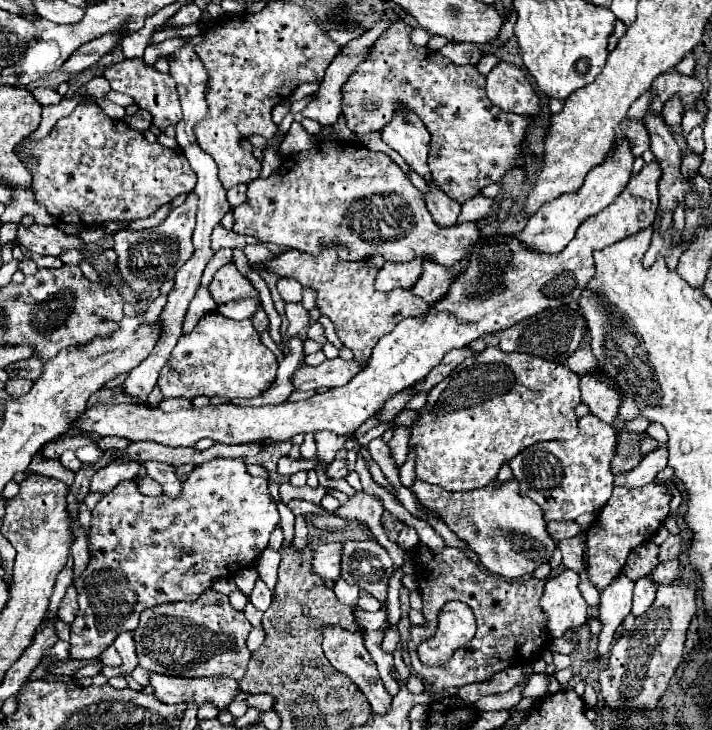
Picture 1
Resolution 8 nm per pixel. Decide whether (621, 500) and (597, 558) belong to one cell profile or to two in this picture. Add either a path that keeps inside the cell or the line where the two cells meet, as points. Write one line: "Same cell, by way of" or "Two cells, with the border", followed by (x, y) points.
Same cell, by way of (609, 525)

